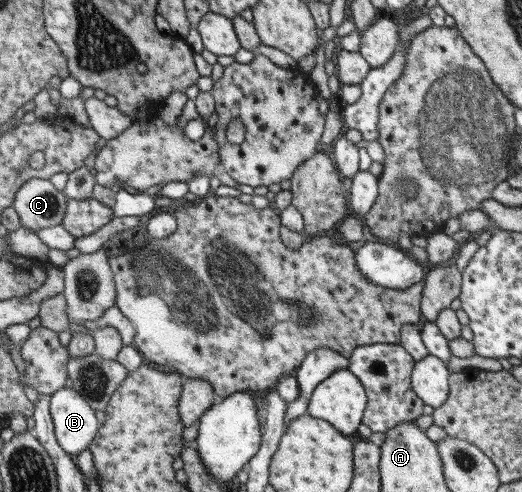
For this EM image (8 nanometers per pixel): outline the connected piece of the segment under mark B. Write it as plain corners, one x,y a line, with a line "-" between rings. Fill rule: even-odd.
61,388
50,395
54,434
68,454
88,449
100,428
95,410
73,388

